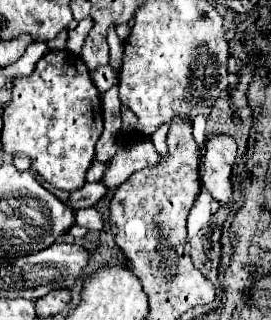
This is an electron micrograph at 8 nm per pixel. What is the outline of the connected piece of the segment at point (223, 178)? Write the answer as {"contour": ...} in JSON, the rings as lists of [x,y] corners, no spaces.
{"contour":[[[212,133],[204,143],[204,151],[204,187],[216,201],[228,203],[232,197],[230,173],[236,159],[236,141],[224,133]]]}

